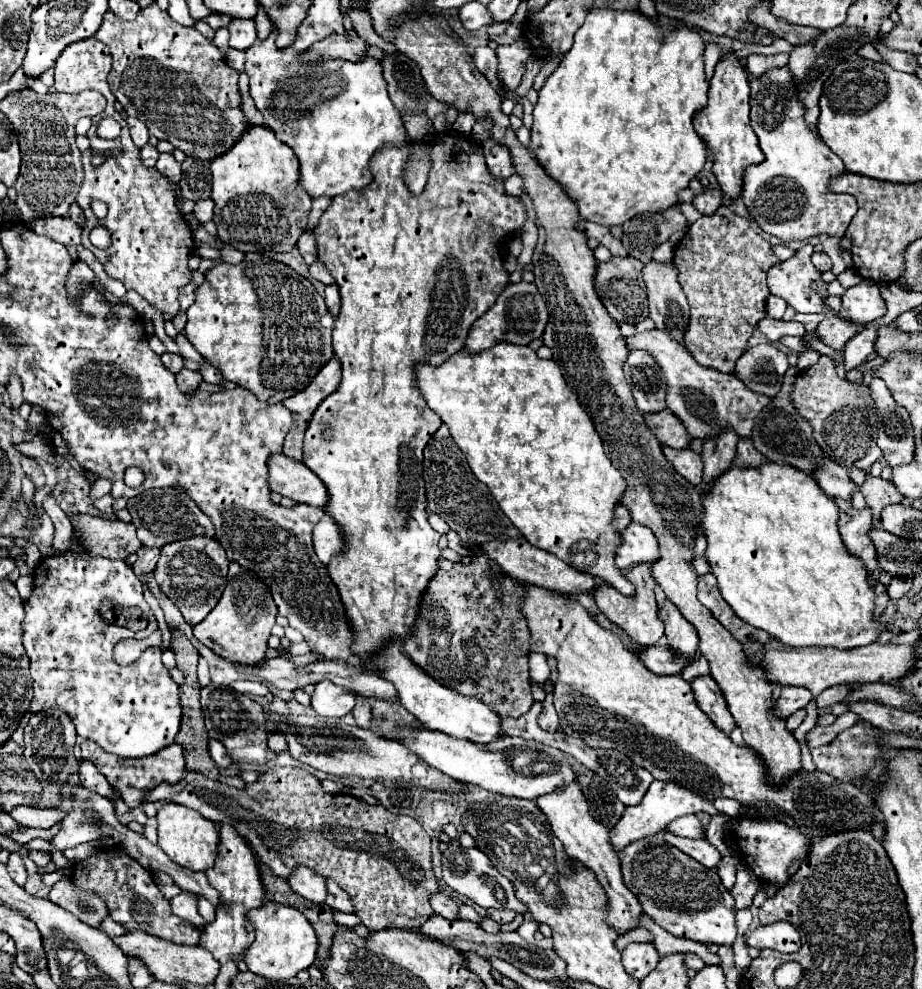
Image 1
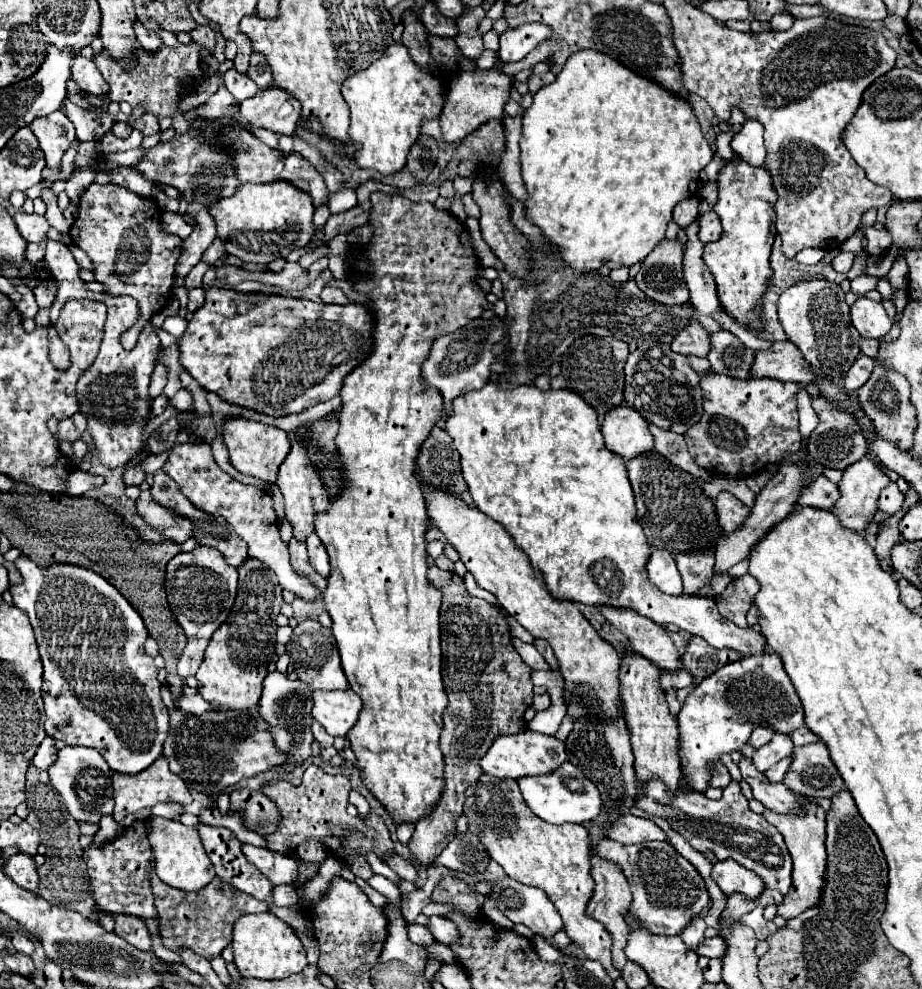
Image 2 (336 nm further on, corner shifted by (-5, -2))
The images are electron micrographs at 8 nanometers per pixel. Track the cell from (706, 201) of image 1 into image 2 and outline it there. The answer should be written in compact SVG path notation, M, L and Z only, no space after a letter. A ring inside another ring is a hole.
M715 211L701 213L699 219L697 219L697 223L699 223L699 239L703 243L719 239L719 235L721 235L721 223L719 223L719 217L715 215Z

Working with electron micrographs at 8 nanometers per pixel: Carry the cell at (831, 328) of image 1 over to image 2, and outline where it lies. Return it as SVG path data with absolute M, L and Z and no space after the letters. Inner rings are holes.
M789 339L775 341L771 349L757 351L751 377L773 377L779 381L795 381L795 383L813 383L817 371L803 359L799 347L795 347Z

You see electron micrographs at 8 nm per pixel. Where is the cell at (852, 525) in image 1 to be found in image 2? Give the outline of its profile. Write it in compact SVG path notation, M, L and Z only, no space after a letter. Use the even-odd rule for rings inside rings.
M865 457L843 471L843 481L839 483L841 497L831 511L839 515L845 527L865 531L879 511L879 493L887 485L889 477Z

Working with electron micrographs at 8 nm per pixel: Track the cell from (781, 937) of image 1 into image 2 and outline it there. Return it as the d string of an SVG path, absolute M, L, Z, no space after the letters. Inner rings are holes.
M721 937L705 939L705 943L701 943L701 947L697 949L697 955L705 957L723 957L725 953L727 953L727 941L723 941Z

